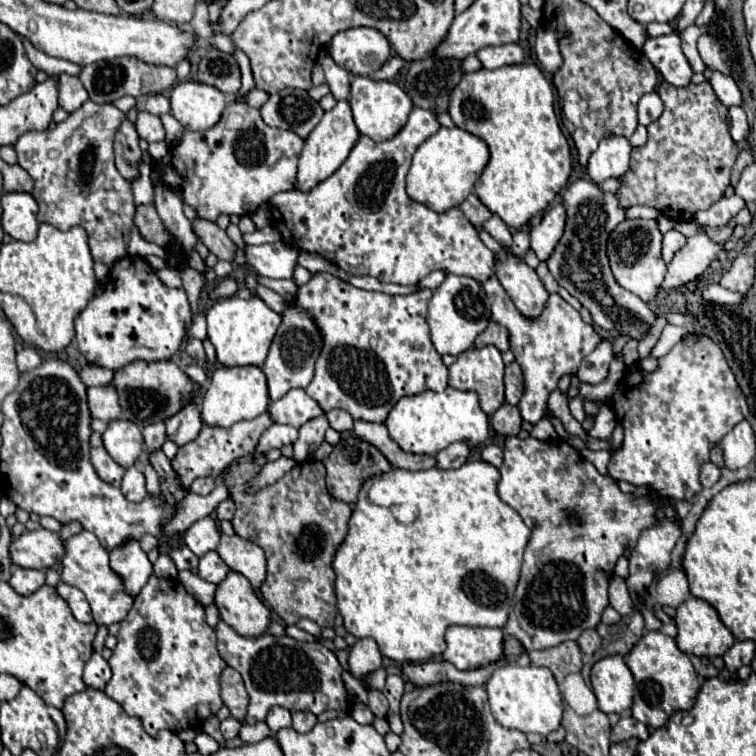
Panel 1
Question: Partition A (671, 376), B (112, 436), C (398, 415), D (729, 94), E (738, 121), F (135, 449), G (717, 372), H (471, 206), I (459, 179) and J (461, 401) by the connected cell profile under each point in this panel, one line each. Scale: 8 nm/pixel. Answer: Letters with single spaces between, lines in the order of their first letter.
A G
B F
C J
D
E
H
I

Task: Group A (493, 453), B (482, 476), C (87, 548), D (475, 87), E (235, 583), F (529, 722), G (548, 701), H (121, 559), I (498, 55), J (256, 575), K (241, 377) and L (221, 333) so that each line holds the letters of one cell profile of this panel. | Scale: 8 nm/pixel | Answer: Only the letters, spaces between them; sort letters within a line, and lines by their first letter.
A
B
C
D
E
F G
H
I
J
K
L

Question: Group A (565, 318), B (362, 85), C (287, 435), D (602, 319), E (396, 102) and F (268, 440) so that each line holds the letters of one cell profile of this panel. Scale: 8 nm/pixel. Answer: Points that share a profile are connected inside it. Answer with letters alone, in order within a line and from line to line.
A
B E
C F
D

